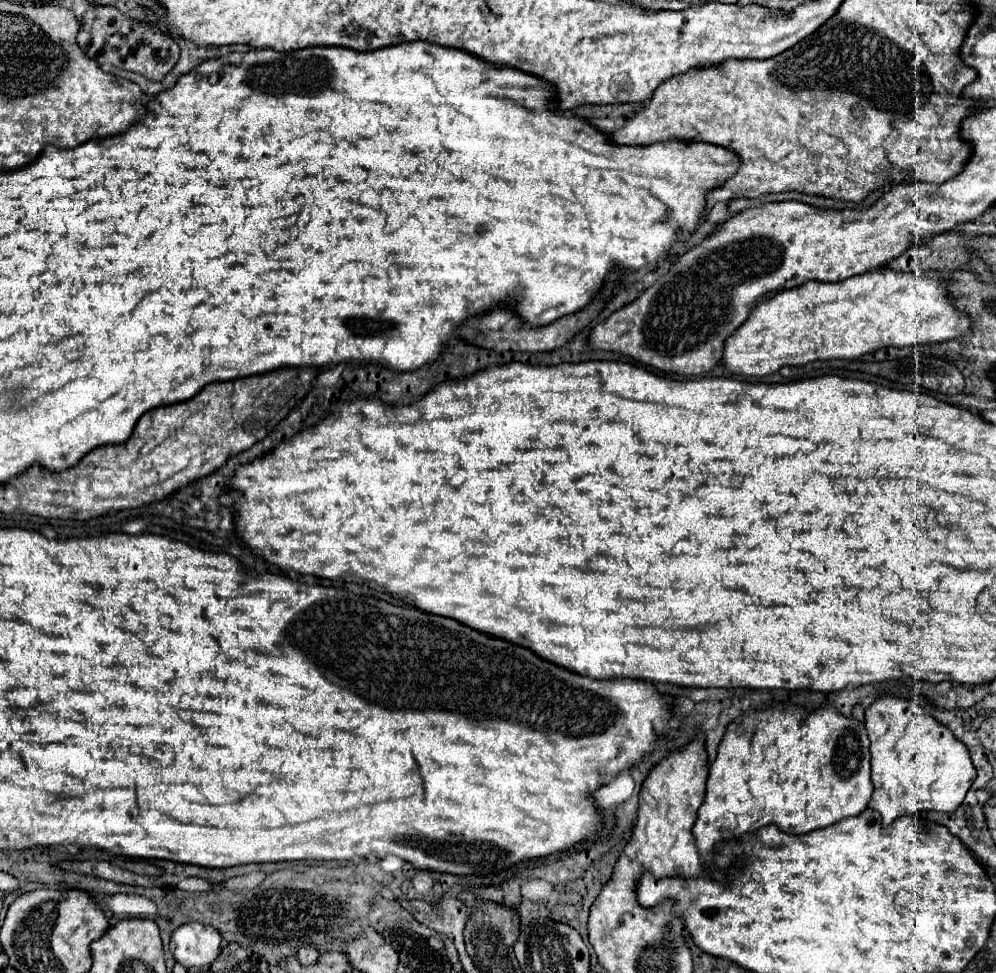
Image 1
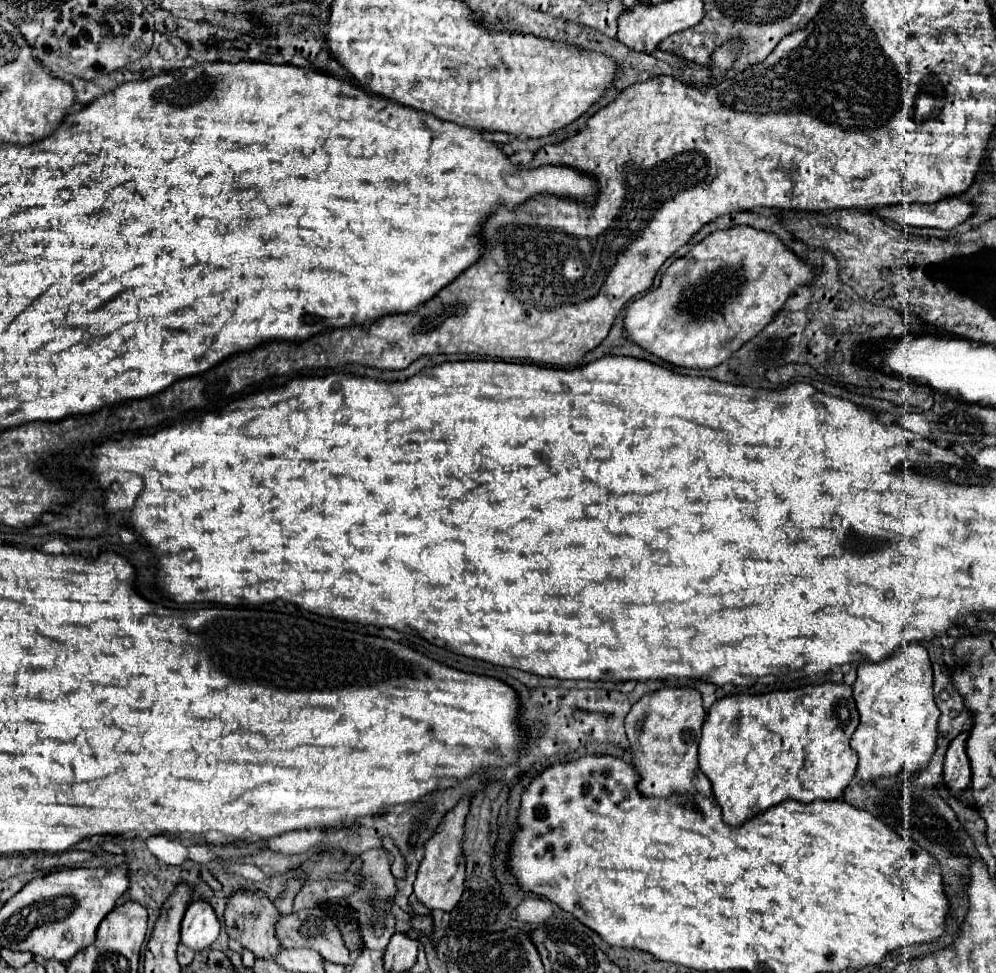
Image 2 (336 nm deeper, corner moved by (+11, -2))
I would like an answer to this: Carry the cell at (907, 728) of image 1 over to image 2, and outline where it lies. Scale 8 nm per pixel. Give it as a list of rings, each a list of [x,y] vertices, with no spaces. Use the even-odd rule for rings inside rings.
[[[908,643],[900,655],[878,663],[860,663],[854,699],[860,725],[852,735],[852,747],[858,753],[856,773],[862,781],[894,777],[904,769],[918,771],[928,765],[936,751],[940,711],[932,695],[932,667],[924,645]]]

